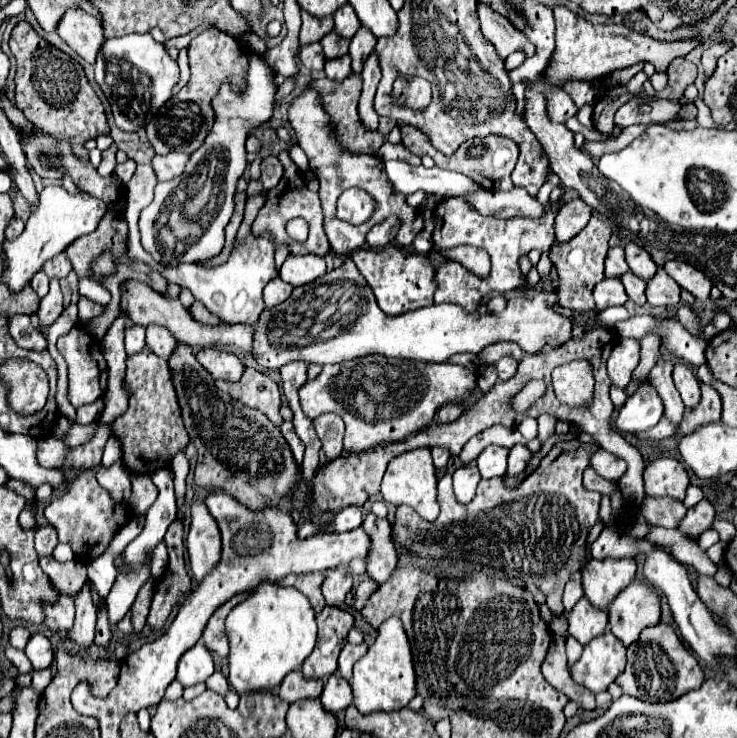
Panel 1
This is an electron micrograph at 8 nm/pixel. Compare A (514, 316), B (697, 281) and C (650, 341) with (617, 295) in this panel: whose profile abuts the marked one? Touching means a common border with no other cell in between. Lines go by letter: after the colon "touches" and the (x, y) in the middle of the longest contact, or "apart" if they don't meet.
A: apart
B: apart
C: apart

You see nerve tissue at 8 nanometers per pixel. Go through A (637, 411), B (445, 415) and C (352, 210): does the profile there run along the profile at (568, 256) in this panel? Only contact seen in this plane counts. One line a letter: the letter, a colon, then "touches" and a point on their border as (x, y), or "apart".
A: apart
B: apart
C: apart

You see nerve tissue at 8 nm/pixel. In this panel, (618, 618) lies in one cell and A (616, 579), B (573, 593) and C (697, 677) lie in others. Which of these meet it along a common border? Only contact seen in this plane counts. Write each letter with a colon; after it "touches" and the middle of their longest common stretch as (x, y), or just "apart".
A: touches (620, 592)
B: apart
C: touches (641, 631)

